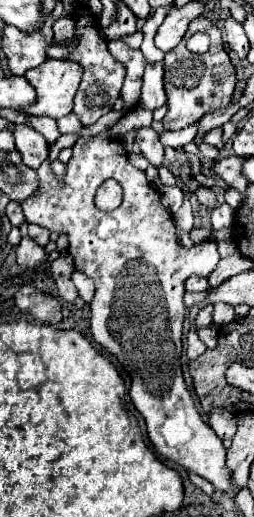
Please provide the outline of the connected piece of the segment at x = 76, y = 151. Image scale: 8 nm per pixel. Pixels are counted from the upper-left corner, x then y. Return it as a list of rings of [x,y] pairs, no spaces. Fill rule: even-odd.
[[[107,131],[95,137],[79,137],[71,147],[71,151],[73,155],[67,163],[67,173],[63,181],[55,179],[49,161],[41,165],[41,169],[37,171],[41,183],[39,193],[21,203],[23,215],[27,223],[45,227],[51,233],[65,231],[69,235],[75,269],[89,275],[95,281],[95,295],[91,299],[91,333],[95,341],[101,343],[107,351],[111,351],[119,359],[123,369],[129,373],[131,377],[129,395],[135,409],[145,417],[147,435],[155,451],[165,459],[171,459],[183,465],[185,469],[205,477],[215,485],[217,491],[229,491],[233,489],[233,475],[225,463],[225,447],[221,439],[215,435],[215,431],[197,413],[191,393],[187,391],[187,385],[181,375],[181,335],[185,317],[183,283],[189,275],[207,277],[215,269],[215,265],[219,263],[217,243],[203,241],[199,245],[193,245],[191,249],[185,249],[177,241],[173,217],[161,205],[157,189],[153,189],[147,183],[143,171],[135,169],[129,163],[123,143],[119,139],[111,139]],[[107,179],[115,179],[123,187],[123,203],[111,213],[99,211],[93,203],[97,187]]]

